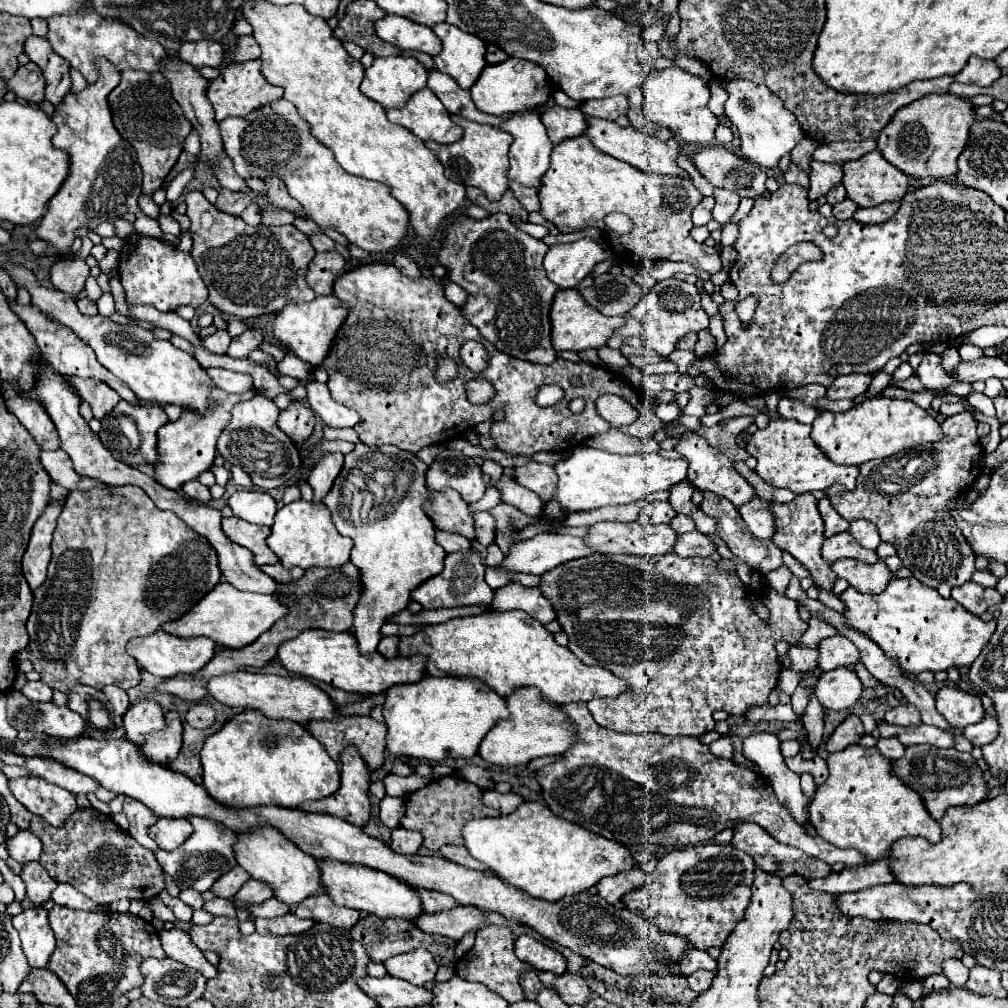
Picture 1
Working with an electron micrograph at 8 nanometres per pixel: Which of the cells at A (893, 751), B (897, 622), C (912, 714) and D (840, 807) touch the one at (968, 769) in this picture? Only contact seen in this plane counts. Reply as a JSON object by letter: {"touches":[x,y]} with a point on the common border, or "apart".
{"A":{"touches":[902,756]},"B":"apart","C":"apart","D":{"touches":[916,791]}}

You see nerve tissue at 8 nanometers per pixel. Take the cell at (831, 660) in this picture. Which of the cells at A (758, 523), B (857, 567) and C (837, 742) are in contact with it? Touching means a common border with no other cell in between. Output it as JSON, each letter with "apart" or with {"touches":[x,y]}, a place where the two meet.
{"A":"apart","B":"apart","C":"apart"}

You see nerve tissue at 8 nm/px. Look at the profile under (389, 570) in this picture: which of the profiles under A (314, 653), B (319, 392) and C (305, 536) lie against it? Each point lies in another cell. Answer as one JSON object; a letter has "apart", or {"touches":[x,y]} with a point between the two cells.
{"A":{"touches":[358,645]},"B":{"touches":[338,427]},"C":{"touches":[337,531]}}

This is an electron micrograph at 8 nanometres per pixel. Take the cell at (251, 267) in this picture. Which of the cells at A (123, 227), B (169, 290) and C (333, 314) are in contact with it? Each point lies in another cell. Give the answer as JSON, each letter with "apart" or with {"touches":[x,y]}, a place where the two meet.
{"A":"apart","B":{"touches":[199,275]},"C":{"touches":[296,303]}}

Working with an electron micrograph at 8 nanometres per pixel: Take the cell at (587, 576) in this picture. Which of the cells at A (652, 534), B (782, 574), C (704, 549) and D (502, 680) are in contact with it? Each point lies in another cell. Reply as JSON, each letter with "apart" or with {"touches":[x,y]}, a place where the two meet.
{"A":{"touches":[632,554]},"B":{"touches":[776,591]},"C":{"touches":[692,556]},"D":{"touches":[605,668]}}

